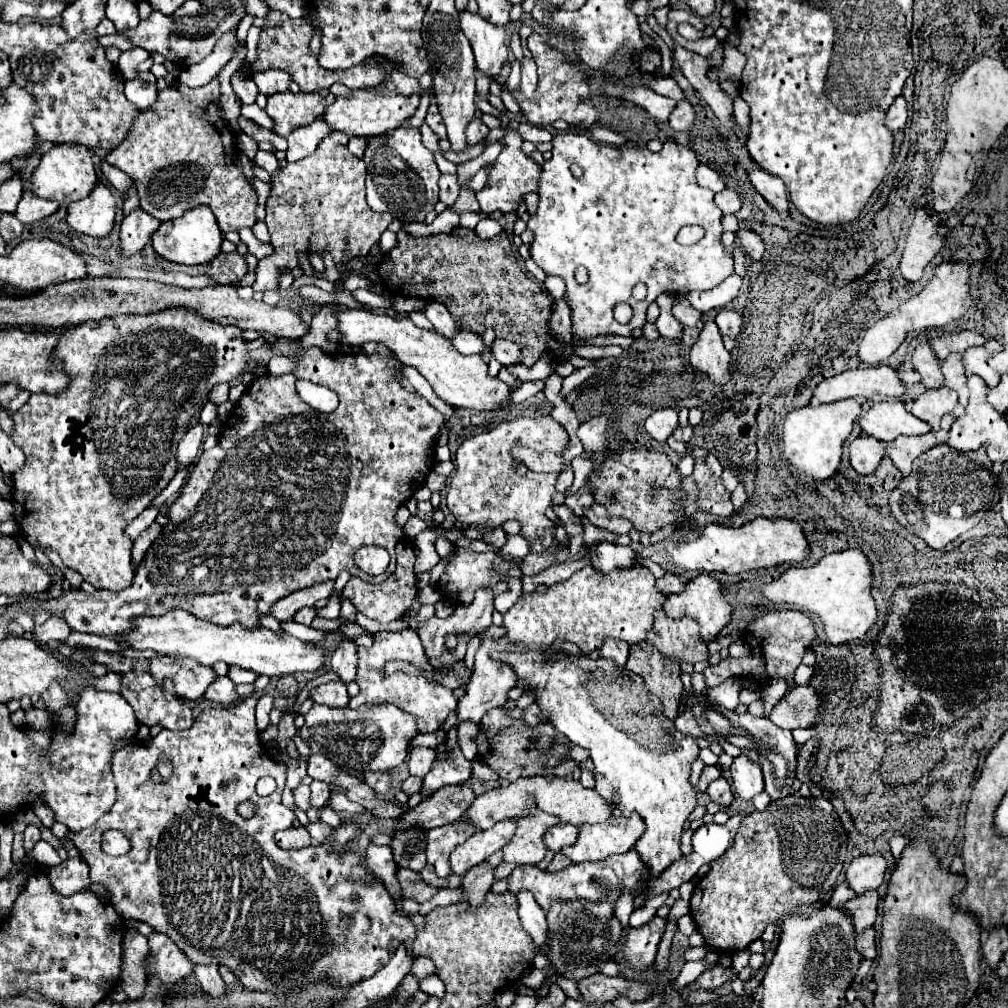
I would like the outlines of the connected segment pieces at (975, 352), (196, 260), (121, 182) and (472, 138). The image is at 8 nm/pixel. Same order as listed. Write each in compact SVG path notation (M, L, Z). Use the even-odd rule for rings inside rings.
M987 340L983 346L969 348L963 352L965 372L967 374L979 374L989 388L995 388L999 384L999 374L987 366L987 358L1001 350L1001 344L997 340Z
M197 206L185 212L181 218L163 222L151 238L151 244L159 256L177 264L205 264L211 262L221 252L223 232L207 206Z
M103 160L103 164L101 164L101 168L103 168L103 174L105 174L105 178L123 194L127 188L129 188L129 184L131 184L131 178L127 176L127 174L123 174L121 170L117 170L115 166L109 166L105 160Z
M475 116L475 118L469 122L469 126L465 128L467 144L479 144L479 142L483 142L485 136L487 136L487 132L489 132L489 128L481 122L481 118Z

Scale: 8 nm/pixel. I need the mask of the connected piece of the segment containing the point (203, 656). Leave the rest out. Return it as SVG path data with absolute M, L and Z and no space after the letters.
M169 610L163 616L141 616L135 618L133 630L123 634L121 640L127 648L135 650L153 650L161 656L181 660L191 658L197 660L203 666L213 666L217 660L223 660L227 666L239 666L243 670L253 670L255 674L265 676L285 676L285 674L297 674L297 672L315 672L323 666L325 648L317 644L305 644L289 634L275 636L267 628L247 630L241 624L233 626L215 626L211 622L205 622L185 610Z

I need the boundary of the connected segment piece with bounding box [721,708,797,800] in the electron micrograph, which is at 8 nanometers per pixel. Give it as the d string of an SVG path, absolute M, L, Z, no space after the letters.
M721 708L721 712L725 714L725 718L731 724L741 726L749 734L749 738L753 738L749 748L737 748L737 746L733 746L729 742L721 742L723 750L733 758L735 756L747 756L747 758L751 758L751 762L761 766L761 770L765 774L765 792L771 796L771 800L779 800L779 798L791 794L791 782L795 780L795 766L797 766L797 744L795 744L791 732L775 726L771 720L755 718L749 712L733 714L731 710L725 710L725 708Z

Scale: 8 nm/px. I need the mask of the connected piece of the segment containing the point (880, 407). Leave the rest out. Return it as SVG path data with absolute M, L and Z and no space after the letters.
M877 402L865 416L859 418L859 424L867 436L873 436L883 442L893 442L899 434L903 436L921 436L931 430L929 424L909 414L903 402Z

